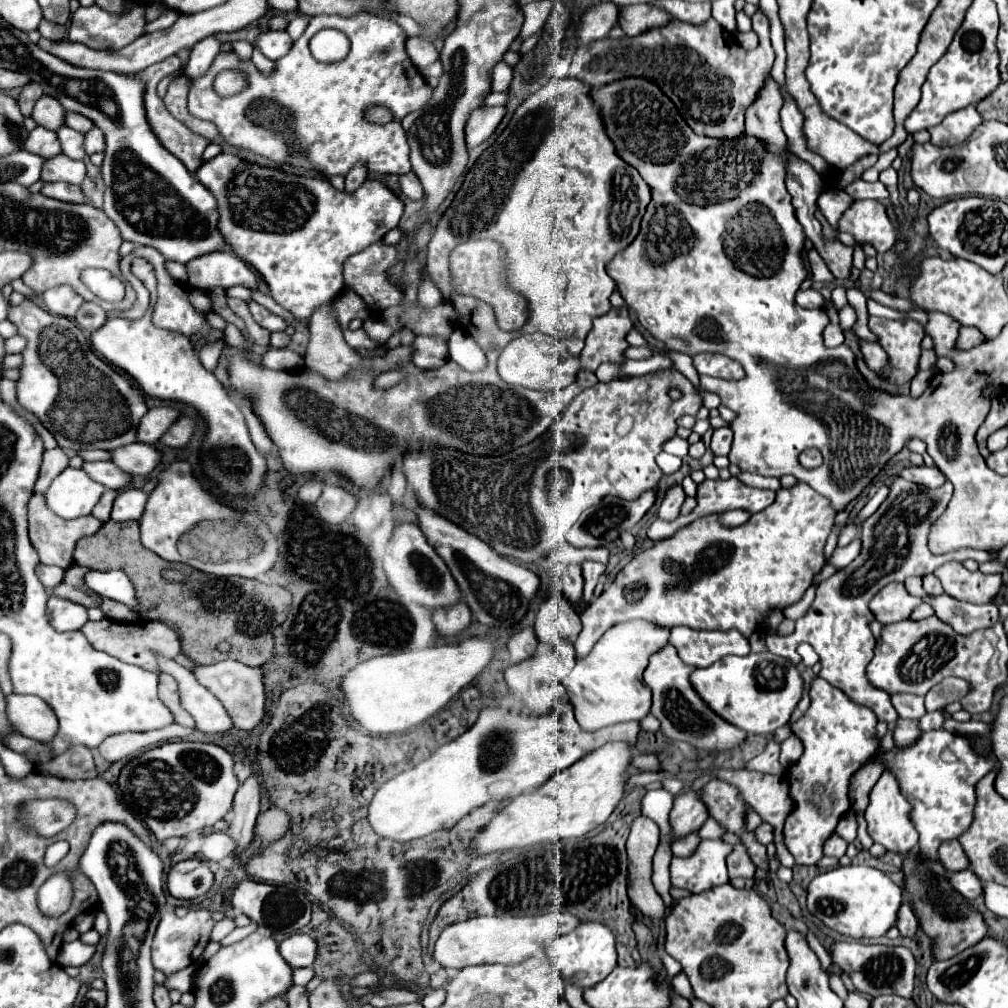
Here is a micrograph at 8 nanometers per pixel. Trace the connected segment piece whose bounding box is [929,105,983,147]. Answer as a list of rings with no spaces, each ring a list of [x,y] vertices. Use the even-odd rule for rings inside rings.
[[[965,107],[963,111],[953,111],[951,115],[947,115],[939,125],[931,127],[931,143],[937,147],[953,147],[963,143],[971,131],[975,131],[975,127],[981,123],[981,115],[977,113],[977,109]]]

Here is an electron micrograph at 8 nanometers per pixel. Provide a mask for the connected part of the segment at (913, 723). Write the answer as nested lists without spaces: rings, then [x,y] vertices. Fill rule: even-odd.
[[[897,719],[895,731],[893,731],[893,739],[895,739],[895,745],[899,749],[903,749],[903,747],[911,747],[921,734],[922,730],[918,726],[918,720]]]

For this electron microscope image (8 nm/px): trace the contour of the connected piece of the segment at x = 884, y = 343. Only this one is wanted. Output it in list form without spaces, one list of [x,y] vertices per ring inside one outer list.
[[[881,317],[869,319],[869,329],[877,335],[879,345],[885,349],[889,361],[883,369],[883,377],[891,383],[905,385],[917,375],[921,357],[921,341],[925,329],[913,319],[891,321]]]

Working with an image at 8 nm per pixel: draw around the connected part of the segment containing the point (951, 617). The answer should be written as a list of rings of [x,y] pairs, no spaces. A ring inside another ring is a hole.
[[[947,593],[939,597],[925,597],[923,601],[933,607],[935,617],[939,617],[943,623],[953,627],[959,635],[971,635],[973,631],[987,629],[997,621],[995,603],[975,605],[975,603],[953,599]]]

